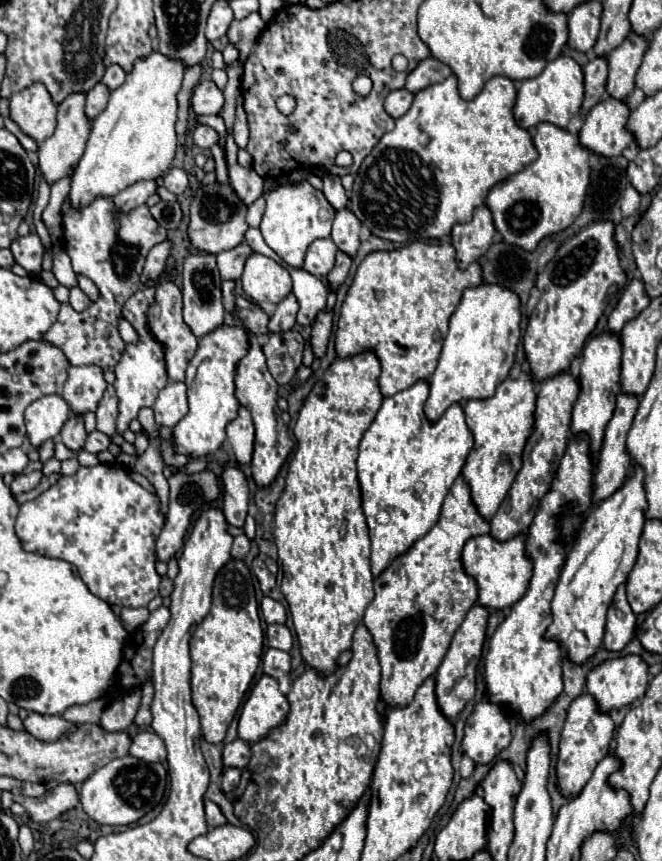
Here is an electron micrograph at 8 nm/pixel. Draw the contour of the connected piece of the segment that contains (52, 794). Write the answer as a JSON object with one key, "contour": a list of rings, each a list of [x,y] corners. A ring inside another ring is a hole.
{"contour":[[[59,783],[53,791],[47,791],[45,795],[41,795],[37,799],[19,795],[19,797],[15,797],[15,801],[27,809],[31,821],[45,823],[45,821],[57,819],[65,811],[77,807],[79,805],[79,793],[77,793],[75,785]]]}

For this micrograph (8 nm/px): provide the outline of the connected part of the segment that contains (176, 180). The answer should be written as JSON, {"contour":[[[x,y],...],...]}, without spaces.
{"contour":[[[171,167],[167,171],[167,175],[163,175],[161,181],[175,195],[181,195],[187,189],[187,173],[183,169],[177,169],[177,167]]]}

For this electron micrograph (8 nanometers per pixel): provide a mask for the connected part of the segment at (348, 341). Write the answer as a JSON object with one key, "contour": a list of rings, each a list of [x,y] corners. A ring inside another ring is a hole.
{"contour":[[[413,243],[395,251],[375,251],[369,253],[359,265],[353,285],[349,287],[347,299],[341,309],[341,317],[335,333],[335,351],[337,357],[349,359],[365,351],[373,351],[381,363],[379,389],[383,397],[391,397],[417,381],[427,381],[435,367],[437,359],[447,335],[449,317],[459,305],[461,293],[467,287],[481,285],[481,267],[479,263],[471,263],[465,271],[461,271],[455,263],[455,249],[451,243]]]}

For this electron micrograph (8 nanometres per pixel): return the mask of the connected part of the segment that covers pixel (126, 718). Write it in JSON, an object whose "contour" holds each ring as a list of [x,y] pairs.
{"contour":[[[139,689],[129,691],[123,699],[117,699],[103,711],[99,727],[103,727],[103,731],[125,731],[135,719],[139,701],[141,701],[141,691]]]}

